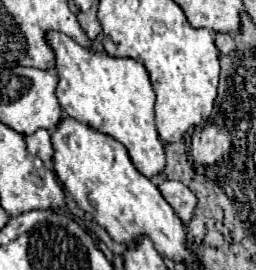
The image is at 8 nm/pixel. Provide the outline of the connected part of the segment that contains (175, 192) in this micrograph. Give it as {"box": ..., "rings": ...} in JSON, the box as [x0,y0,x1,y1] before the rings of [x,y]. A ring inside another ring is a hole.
{"box":[158,180,196,222],"rings":[[[164,180],[158,186],[158,190],[164,196],[164,200],[174,208],[176,216],[182,222],[188,222],[190,214],[196,208],[196,196],[190,192],[190,188],[186,188],[180,180]]]}

